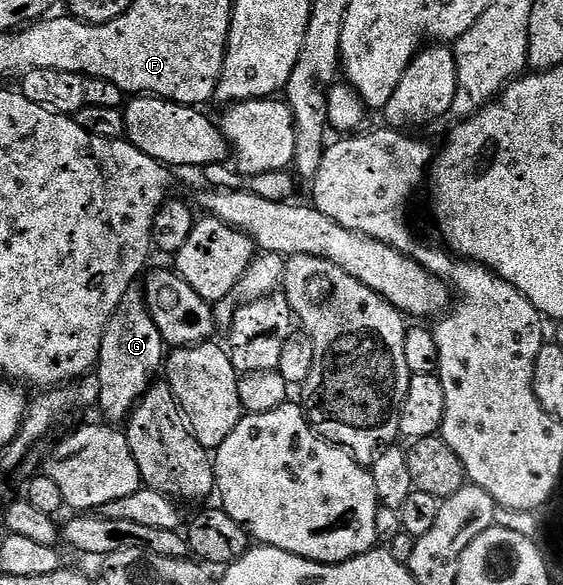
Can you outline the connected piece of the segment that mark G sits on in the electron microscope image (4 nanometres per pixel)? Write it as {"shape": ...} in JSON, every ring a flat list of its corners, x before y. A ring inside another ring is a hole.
{"shape":[[131,288,111,314,98,353,96,373,100,380,100,394,96,406,98,410,102,409,106,417,103,419,118,424,118,421,121,423,129,415,155,381,154,373,163,369,162,350,164,343,152,316,146,310,143,291]]}

